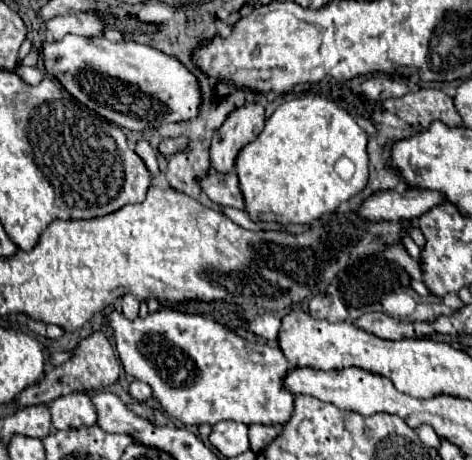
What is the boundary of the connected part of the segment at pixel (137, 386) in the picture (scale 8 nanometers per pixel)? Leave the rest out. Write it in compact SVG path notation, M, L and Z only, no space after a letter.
M133 381L129 385L129 395L137 401L147 401L151 399L151 387L147 383L141 383L141 381Z

